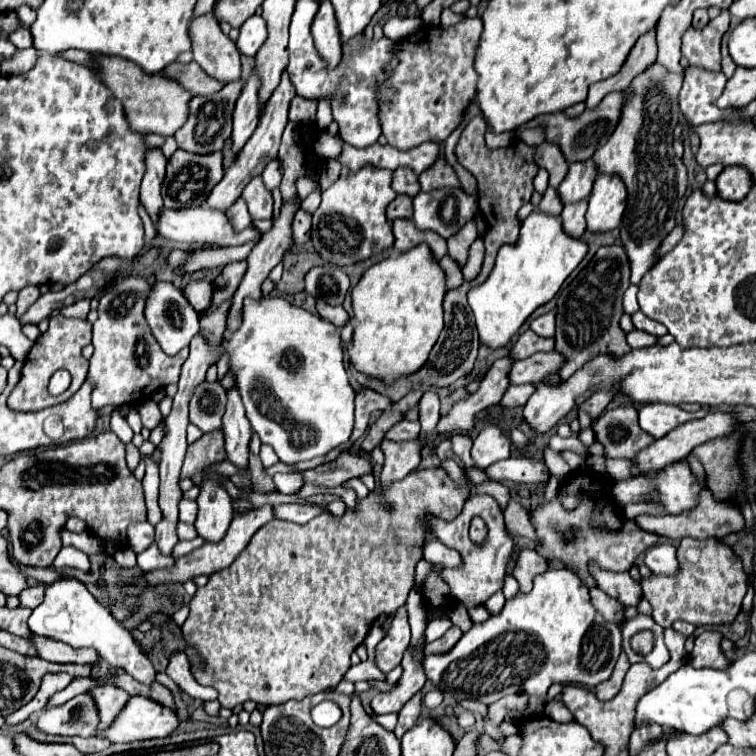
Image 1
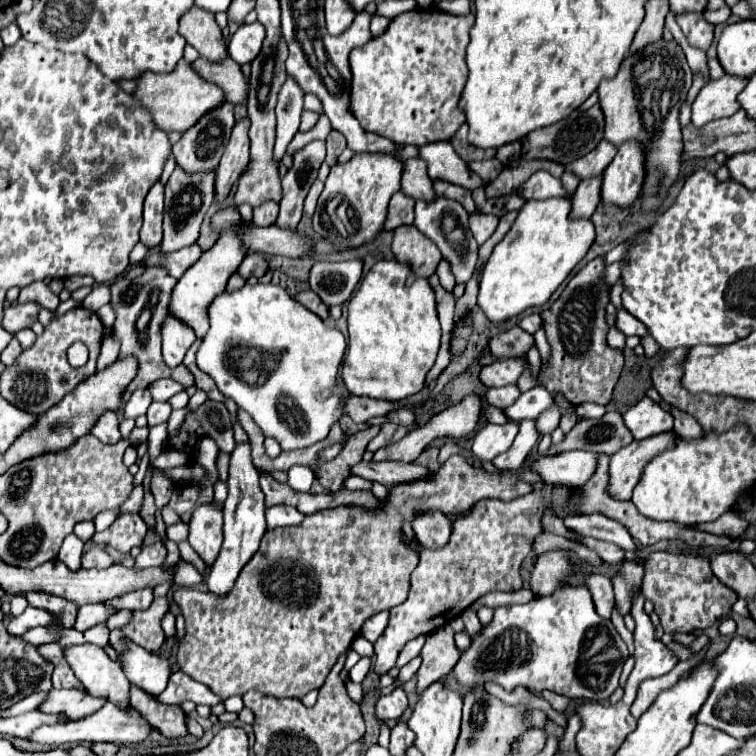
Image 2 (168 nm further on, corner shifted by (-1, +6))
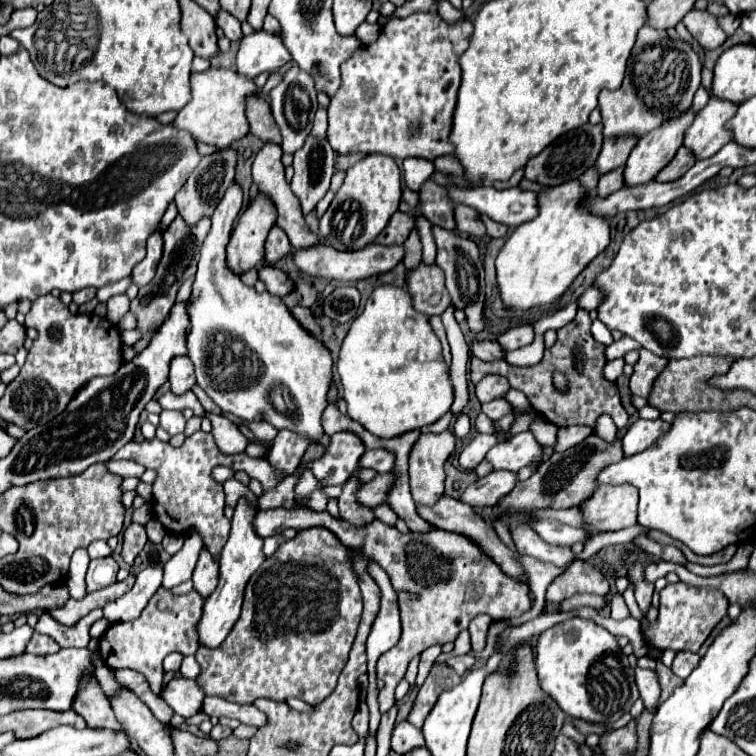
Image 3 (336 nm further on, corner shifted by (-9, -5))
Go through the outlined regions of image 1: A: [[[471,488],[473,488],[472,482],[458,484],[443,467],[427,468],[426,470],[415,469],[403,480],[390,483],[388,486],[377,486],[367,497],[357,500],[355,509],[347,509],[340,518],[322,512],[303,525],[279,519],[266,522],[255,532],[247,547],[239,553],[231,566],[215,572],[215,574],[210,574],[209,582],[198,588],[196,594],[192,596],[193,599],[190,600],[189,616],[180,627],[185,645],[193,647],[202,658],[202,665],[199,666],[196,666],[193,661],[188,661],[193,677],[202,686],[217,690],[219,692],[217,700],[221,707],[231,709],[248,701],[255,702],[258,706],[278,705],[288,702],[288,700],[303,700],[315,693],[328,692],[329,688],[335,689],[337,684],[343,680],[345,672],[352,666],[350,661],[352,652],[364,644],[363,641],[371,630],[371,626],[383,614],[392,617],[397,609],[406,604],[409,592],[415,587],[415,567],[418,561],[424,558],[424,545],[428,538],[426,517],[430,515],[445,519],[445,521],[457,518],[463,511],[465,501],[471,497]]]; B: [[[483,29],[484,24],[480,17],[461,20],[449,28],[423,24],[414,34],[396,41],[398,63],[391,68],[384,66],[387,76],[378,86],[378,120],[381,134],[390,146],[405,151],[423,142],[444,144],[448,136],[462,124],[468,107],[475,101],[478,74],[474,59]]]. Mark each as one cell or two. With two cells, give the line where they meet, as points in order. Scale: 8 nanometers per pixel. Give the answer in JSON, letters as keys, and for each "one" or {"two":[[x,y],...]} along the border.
{"A":"one","B":"one"}

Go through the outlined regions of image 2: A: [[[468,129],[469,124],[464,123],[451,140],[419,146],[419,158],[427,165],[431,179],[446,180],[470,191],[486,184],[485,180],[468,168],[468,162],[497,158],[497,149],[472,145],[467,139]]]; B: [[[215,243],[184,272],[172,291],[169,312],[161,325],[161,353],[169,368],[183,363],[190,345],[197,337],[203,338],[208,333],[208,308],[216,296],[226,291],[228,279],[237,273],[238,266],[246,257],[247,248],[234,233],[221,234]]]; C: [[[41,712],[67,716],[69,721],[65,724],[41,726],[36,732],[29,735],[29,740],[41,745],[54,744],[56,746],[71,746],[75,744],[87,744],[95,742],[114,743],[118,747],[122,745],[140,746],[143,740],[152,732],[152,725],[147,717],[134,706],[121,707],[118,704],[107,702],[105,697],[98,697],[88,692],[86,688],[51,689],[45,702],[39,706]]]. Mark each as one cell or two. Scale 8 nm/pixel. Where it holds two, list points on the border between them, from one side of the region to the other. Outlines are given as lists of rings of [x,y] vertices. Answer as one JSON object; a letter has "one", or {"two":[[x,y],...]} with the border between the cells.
{"A":{"two":[[449,141],[453,149],[467,163]]},"B":{"two":[[169,312],[171,311],[187,323],[197,336]]},"C":{"two":[[107,702],[93,713],[69,721]]}}

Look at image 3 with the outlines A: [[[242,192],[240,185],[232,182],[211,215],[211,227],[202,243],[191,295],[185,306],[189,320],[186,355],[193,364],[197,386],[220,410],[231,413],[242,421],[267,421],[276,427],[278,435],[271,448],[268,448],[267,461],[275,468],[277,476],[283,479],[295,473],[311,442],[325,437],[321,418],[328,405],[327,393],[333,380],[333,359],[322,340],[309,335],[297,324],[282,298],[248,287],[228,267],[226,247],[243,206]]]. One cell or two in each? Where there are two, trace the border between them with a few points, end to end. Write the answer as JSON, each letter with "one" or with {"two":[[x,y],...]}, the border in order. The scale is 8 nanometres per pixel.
{"A":{"two":[[278,431],[281,428],[287,428],[298,434],[305,435],[311,441]]}}

